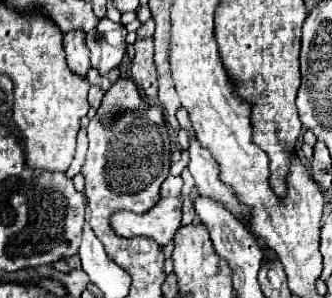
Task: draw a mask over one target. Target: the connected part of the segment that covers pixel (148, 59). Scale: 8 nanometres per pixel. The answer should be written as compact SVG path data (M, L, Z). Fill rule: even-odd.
M152 38L136 40L134 50L136 50L136 56L134 56L132 66L130 66L132 80L146 94L150 104L158 104L158 82L156 82L158 76L156 76L156 64L154 64Z

